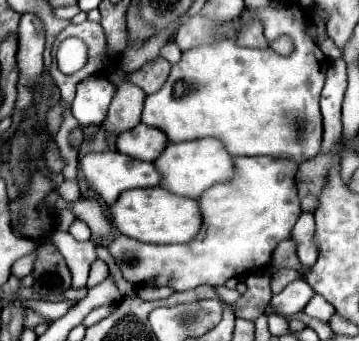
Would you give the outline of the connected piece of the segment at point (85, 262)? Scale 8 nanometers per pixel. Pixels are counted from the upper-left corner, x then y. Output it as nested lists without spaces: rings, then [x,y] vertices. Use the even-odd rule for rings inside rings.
[[[55,232],[51,238],[53,244],[59,248],[63,258],[67,260],[67,266],[73,274],[73,286],[71,288],[83,288],[87,284],[89,276],[89,266],[97,258],[95,256],[95,244],[91,240],[87,242],[77,242],[69,232]]]

